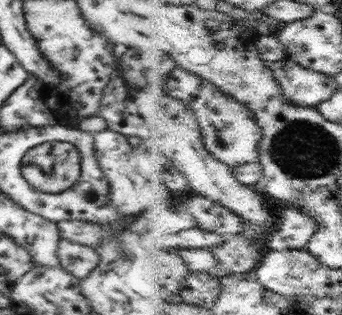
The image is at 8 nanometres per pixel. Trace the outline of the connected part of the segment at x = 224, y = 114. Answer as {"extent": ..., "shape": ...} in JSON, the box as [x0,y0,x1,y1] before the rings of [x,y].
{"extent":[167,65,264,168],"shape":[[[179,65],[173,72],[173,76],[169,78],[167,90],[171,96],[181,98],[187,104],[193,104],[204,132],[205,144],[219,160],[225,161],[233,168],[262,161],[264,129],[260,126],[256,112],[249,108],[249,105],[243,104],[235,96],[223,92],[223,89],[213,81],[209,81],[187,68],[181,68]]]}

